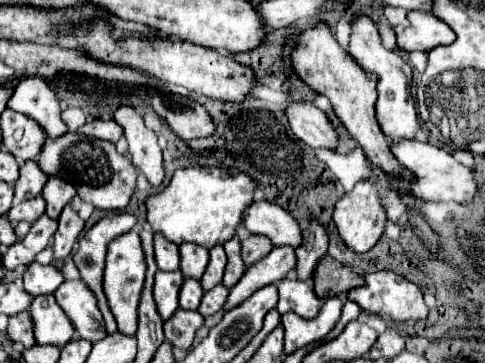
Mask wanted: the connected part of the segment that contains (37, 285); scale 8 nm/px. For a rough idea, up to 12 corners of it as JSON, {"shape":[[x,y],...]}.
{"shape":[[32,262],[24,274],[30,296],[52,294],[64,276]]}

